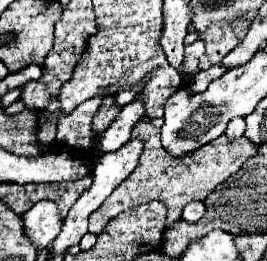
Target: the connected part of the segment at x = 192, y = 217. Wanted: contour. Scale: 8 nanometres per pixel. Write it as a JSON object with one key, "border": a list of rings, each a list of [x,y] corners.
{"border":[[[190,202],[182,210],[182,218],[186,222],[196,222],[196,220],[202,218],[202,214],[204,214],[204,204],[202,202]]]}

